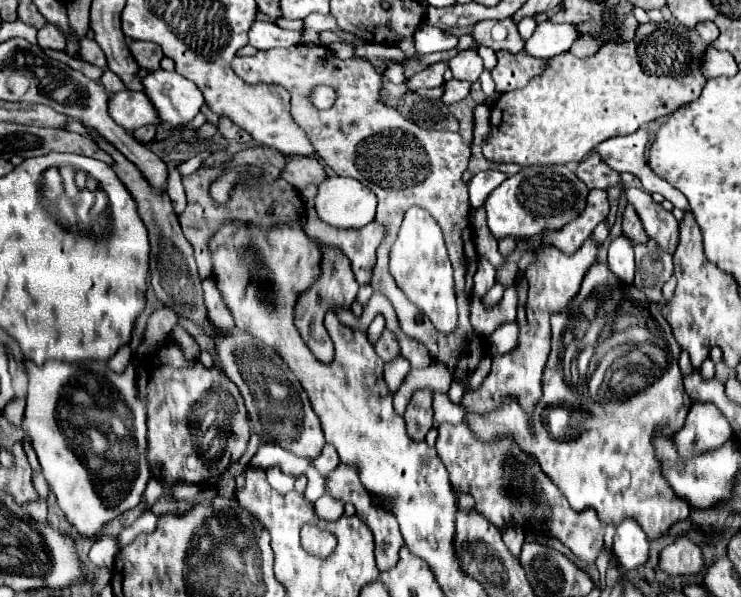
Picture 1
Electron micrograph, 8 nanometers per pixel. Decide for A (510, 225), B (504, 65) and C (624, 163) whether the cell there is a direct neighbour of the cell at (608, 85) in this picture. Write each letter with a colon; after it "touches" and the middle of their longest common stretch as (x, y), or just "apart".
A: touches (547, 164)
B: touches (529, 80)
C: touches (613, 136)

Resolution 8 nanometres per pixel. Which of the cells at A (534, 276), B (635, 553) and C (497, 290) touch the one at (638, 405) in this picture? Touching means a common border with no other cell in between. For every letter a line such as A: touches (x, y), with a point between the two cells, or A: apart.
A: touches (514, 397)
B: touches (637, 523)
C: apart

